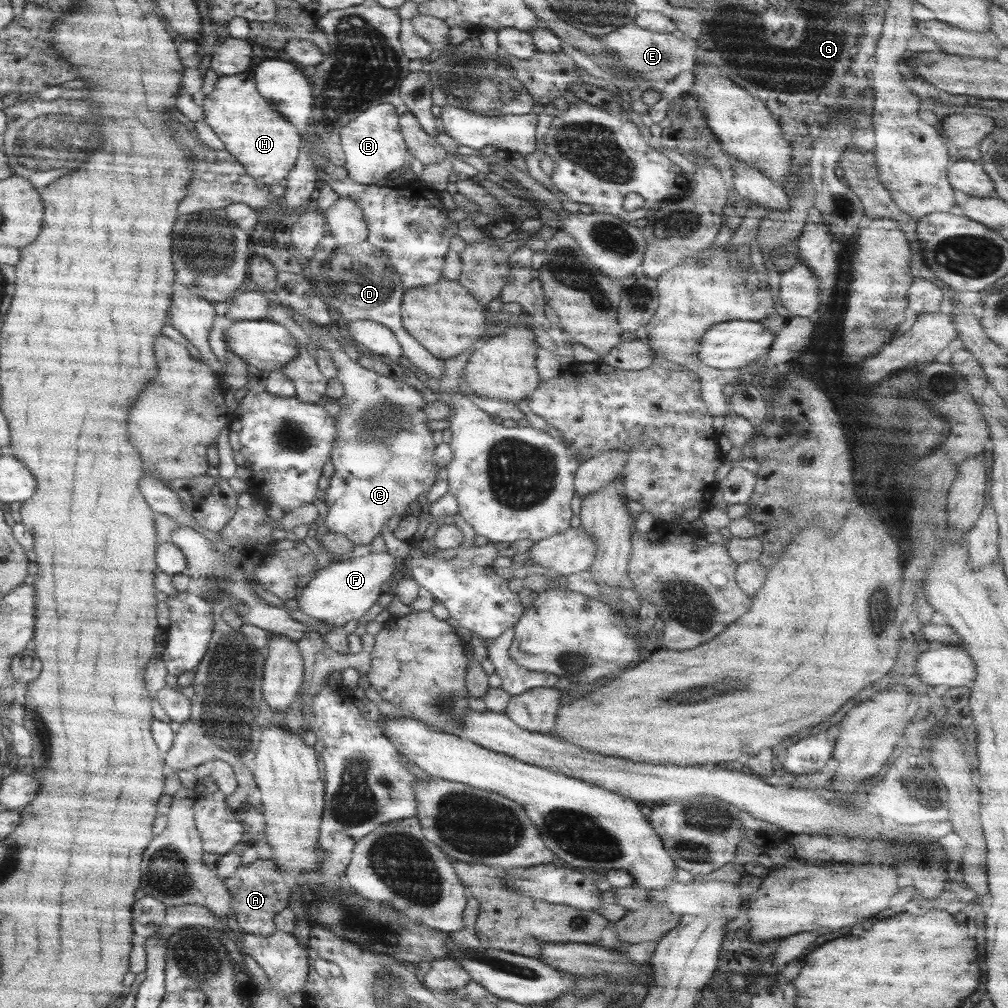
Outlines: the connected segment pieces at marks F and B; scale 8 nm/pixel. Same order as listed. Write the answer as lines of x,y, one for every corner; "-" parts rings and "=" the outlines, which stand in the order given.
387,552
370,553
367,556
337,558
335,562
316,573
296,599
309,621
320,626
344,627
350,620
359,620
383,594
382,584
393,578
396,557
=
377,104
367,108
340,129
340,138
345,154
345,165
341,174
360,184
374,185
412,158
401,133
399,114
391,104

